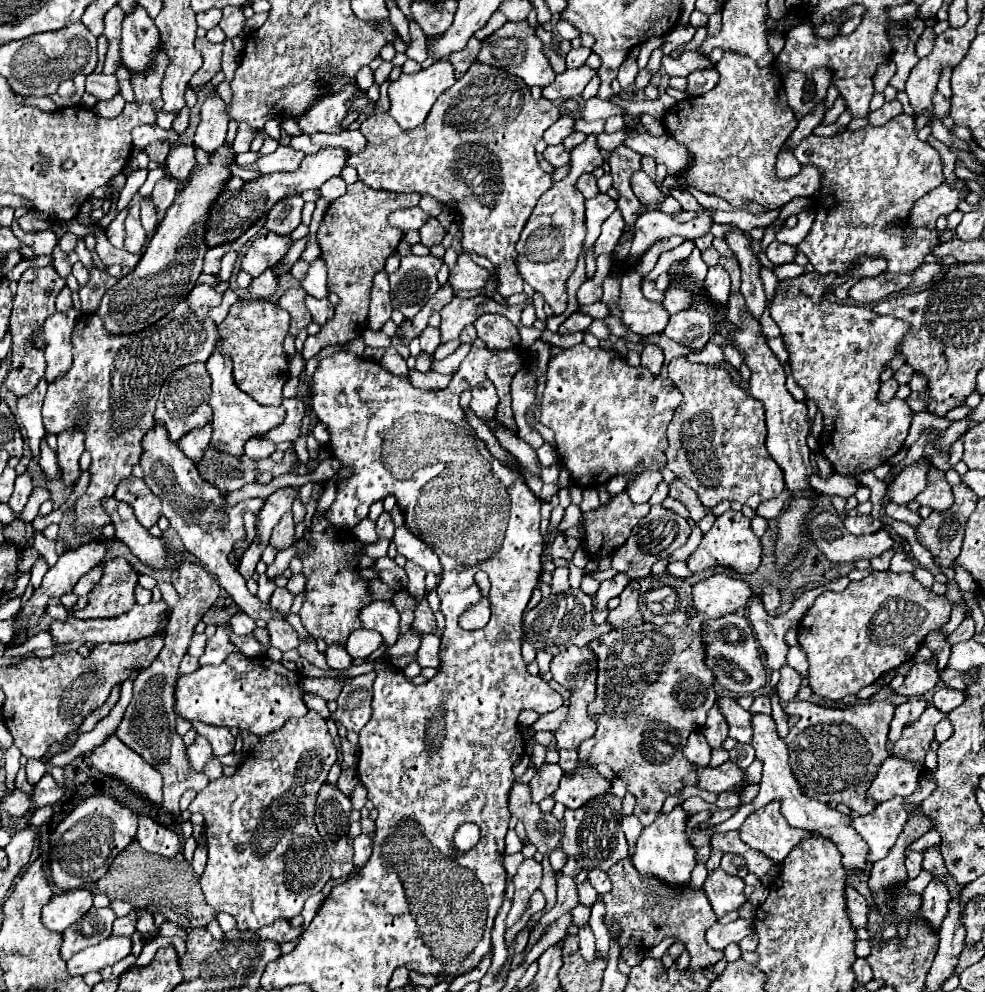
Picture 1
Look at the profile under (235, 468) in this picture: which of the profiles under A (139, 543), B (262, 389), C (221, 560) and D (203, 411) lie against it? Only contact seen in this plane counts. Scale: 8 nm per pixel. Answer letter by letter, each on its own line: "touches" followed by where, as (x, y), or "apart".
A: apart
B: apart
C: touches (208, 481)
D: apart

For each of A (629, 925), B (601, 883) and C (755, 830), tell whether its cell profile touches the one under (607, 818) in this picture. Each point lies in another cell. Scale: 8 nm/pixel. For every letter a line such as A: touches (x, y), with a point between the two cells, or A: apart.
A: touches (617, 862)
B: touches (599, 869)
C: apart

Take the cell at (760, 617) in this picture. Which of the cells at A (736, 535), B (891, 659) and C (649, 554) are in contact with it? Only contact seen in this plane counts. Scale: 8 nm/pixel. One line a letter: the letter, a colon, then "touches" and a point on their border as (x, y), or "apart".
A: apart
B: touches (818, 595)
C: apart

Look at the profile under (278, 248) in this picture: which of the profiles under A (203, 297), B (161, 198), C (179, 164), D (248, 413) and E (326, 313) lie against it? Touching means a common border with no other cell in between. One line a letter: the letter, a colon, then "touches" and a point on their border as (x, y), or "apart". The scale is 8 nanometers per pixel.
A: apart
B: apart
C: apart
D: apart
E: apart

